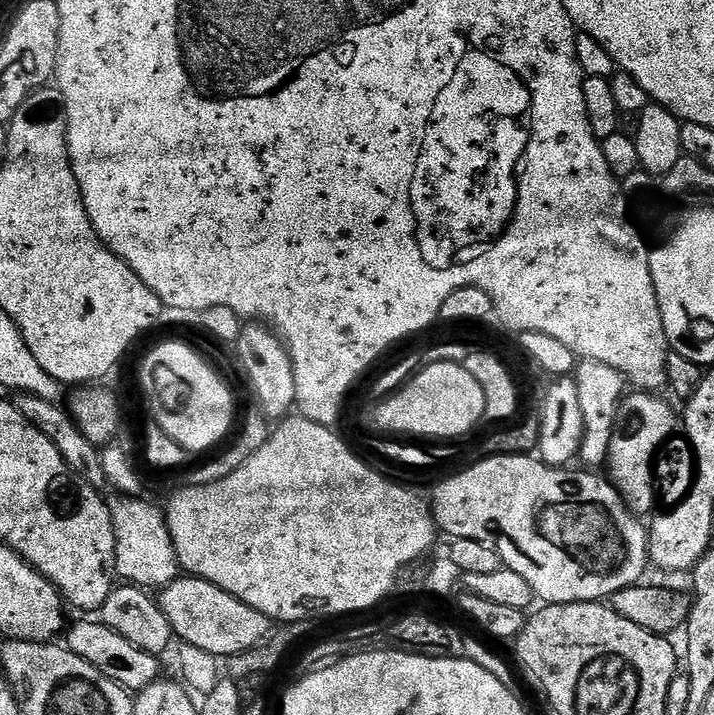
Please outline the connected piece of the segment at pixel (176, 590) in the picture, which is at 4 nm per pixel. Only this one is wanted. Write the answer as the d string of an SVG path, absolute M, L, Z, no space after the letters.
M184 574L171 580L159 589L158 603L177 641L198 646L198 650L206 650L206 654L217 658L239 657L241 653L252 652L269 639L274 628L273 621L261 612L246 606L246 602L238 602L238 598L214 586L214 582L206 582L197 576Z

